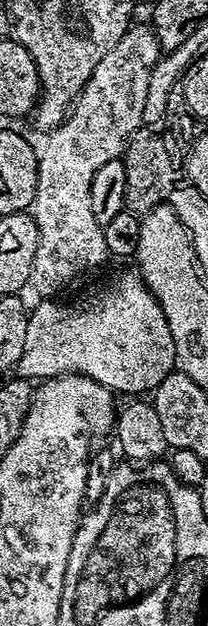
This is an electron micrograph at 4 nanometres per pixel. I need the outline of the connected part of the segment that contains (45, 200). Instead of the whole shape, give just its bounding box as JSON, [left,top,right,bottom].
[30,23,162,298]

